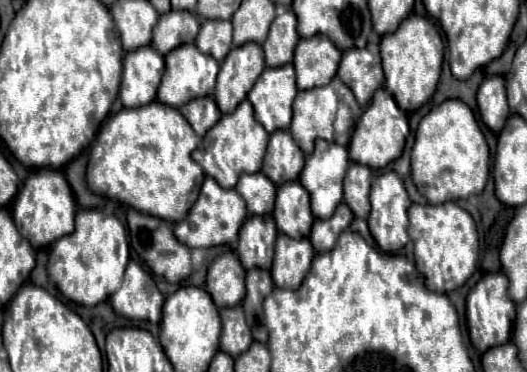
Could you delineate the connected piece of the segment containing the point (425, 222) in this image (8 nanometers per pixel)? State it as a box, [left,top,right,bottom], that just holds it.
[408,202,478,293]

